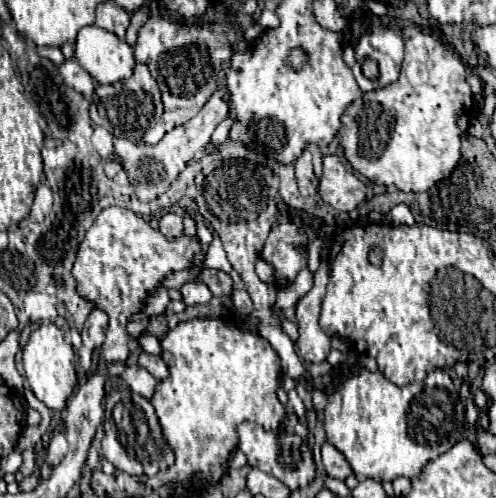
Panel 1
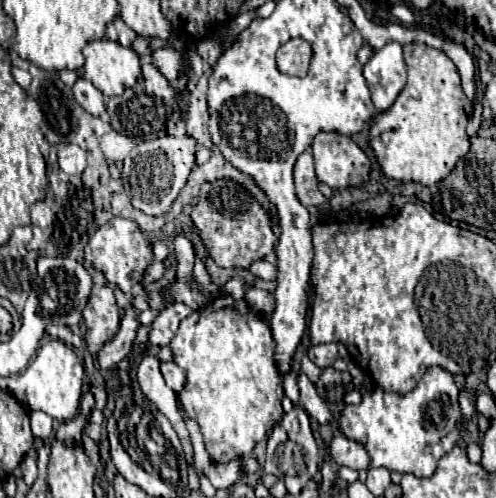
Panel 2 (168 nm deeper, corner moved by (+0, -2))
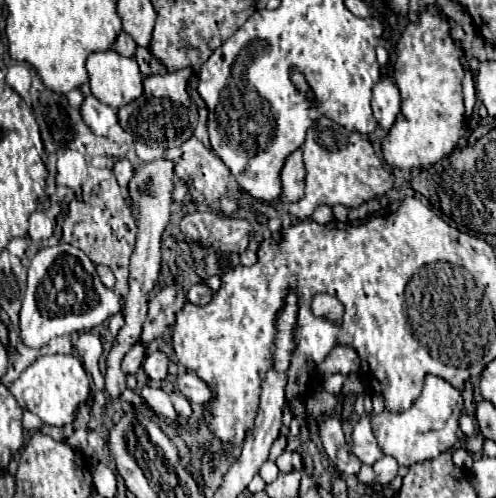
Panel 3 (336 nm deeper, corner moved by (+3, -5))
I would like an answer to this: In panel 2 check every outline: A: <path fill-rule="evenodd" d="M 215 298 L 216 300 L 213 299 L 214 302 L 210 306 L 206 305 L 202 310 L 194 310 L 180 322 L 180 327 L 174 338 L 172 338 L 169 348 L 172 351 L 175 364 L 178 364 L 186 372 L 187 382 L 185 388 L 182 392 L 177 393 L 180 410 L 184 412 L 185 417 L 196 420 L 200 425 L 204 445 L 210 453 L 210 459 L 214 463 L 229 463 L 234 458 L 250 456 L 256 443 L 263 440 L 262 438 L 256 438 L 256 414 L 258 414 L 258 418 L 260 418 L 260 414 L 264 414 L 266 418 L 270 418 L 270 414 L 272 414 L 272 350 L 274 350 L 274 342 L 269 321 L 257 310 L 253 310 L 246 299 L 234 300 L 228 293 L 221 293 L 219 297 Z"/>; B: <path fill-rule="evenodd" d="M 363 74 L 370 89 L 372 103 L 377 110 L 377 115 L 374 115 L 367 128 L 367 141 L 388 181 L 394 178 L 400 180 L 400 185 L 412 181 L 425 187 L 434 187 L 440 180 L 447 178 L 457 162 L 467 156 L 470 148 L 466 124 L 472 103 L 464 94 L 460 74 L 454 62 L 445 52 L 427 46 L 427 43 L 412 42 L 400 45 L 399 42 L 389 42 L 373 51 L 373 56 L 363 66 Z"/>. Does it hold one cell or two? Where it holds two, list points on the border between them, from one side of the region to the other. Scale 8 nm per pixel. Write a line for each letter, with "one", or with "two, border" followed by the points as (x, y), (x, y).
A: one
B: two, border (403, 45), (402, 56), (406, 69), (405, 84), (390, 107), (377, 113)

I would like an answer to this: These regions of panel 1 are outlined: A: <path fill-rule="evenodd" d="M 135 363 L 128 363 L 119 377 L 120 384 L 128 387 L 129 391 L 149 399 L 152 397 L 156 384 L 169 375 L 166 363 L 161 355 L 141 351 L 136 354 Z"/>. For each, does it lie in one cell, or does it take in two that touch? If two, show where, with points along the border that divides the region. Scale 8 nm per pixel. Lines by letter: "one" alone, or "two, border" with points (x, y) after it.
A: two, border (134, 363), (143, 367), (158, 381)

